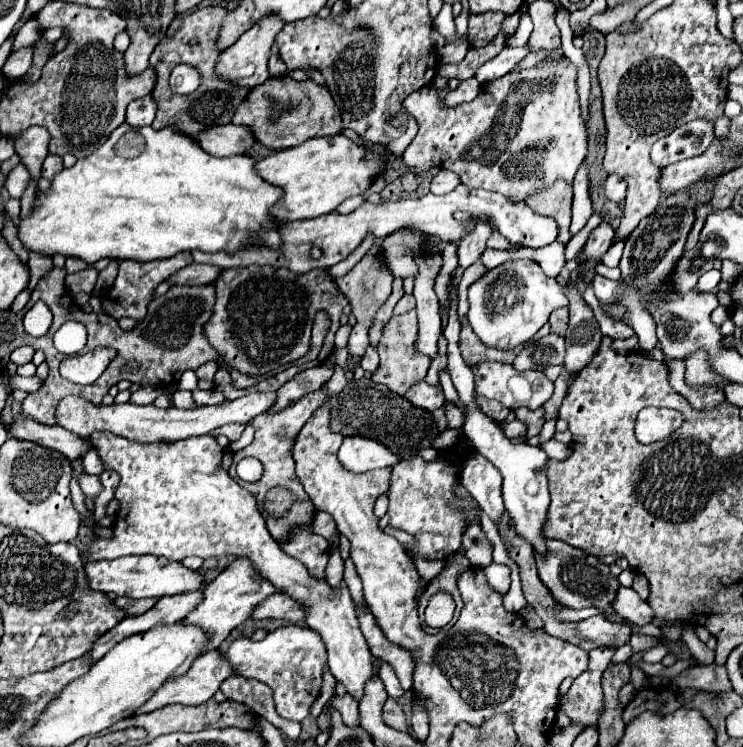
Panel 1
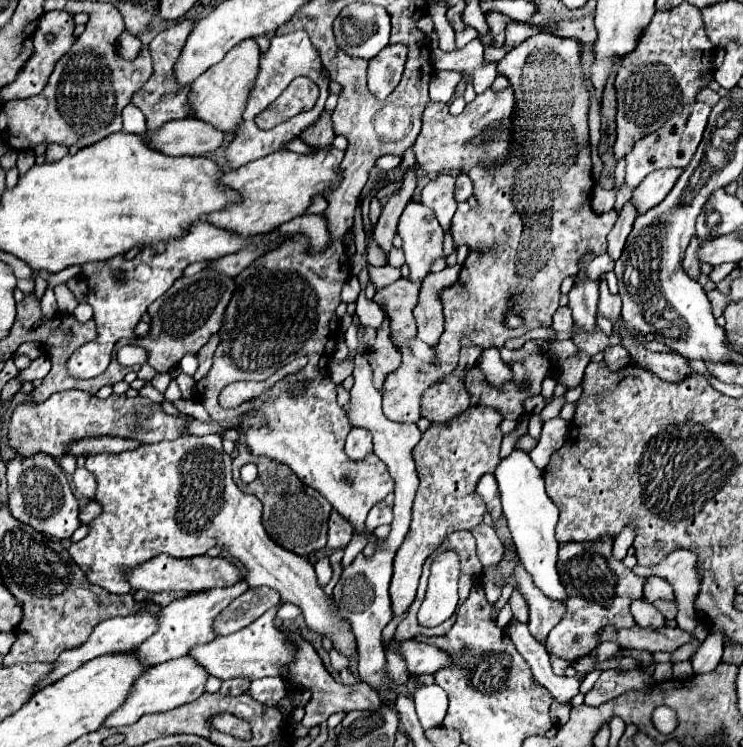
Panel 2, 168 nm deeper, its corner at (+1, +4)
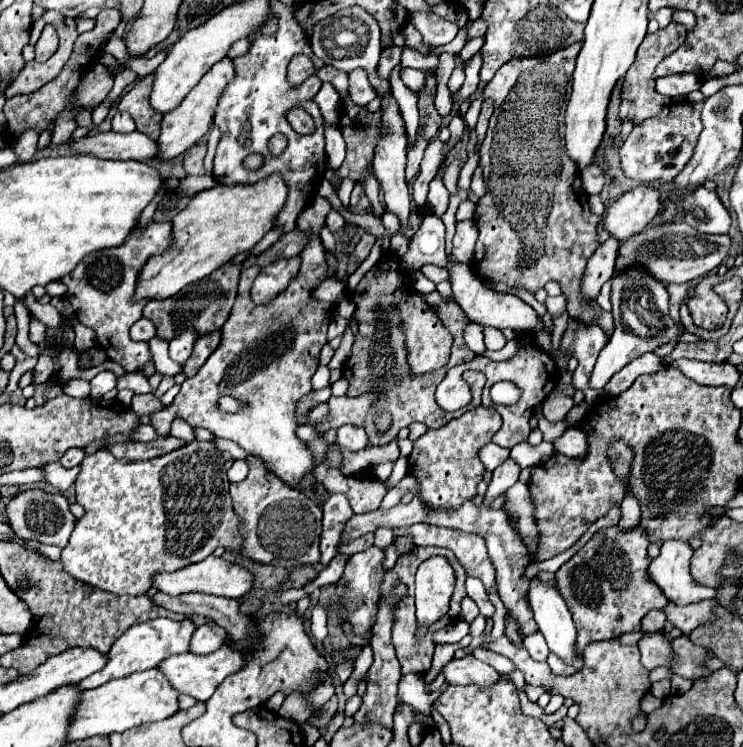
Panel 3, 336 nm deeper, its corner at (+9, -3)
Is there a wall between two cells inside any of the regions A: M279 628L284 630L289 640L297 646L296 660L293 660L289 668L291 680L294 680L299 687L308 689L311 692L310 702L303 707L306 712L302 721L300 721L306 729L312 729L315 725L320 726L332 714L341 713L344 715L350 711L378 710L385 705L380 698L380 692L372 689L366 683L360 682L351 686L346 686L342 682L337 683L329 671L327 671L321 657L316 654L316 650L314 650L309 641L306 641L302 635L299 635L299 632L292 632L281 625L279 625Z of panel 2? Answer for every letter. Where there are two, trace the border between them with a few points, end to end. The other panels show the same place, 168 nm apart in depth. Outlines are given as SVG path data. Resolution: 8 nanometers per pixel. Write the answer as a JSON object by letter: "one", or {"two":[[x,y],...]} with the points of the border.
{"A":"one"}

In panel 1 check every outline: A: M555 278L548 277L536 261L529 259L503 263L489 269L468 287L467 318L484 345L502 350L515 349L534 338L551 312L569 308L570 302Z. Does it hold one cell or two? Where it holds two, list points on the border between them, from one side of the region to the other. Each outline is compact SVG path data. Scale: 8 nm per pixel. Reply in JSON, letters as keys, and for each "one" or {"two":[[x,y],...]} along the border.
{"A":"one"}

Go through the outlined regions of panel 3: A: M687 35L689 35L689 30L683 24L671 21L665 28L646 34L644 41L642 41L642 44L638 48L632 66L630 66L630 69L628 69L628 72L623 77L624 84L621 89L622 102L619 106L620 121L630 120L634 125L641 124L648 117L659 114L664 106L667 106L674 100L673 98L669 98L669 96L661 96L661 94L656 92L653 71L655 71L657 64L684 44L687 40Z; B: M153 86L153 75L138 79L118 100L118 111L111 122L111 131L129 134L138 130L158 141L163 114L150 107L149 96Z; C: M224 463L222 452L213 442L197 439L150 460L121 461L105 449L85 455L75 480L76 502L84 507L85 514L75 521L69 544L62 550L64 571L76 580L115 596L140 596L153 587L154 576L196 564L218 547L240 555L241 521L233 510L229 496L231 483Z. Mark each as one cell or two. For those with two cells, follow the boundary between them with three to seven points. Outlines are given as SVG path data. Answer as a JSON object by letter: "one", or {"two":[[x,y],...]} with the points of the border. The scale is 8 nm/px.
{"A":"one","B":{"two":[[118,111],[126,112],[133,119],[136,129]]},"C":"one"}

